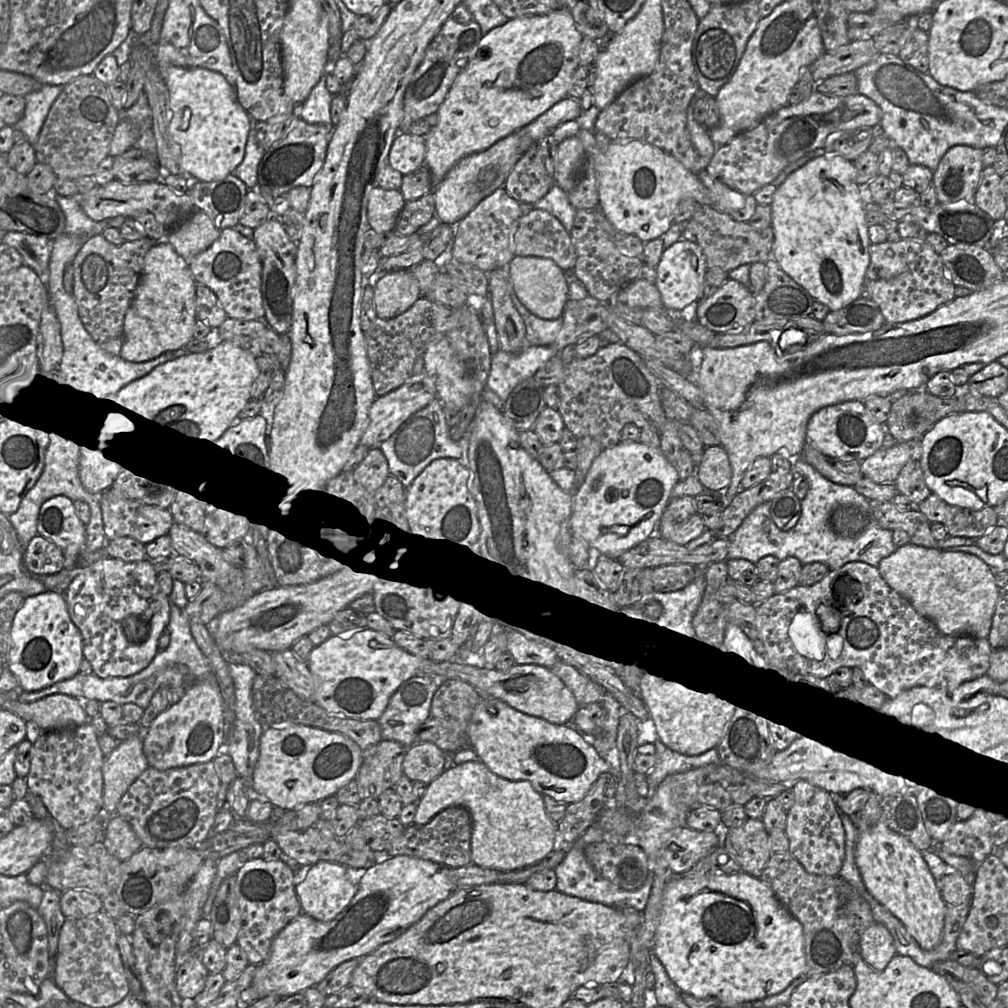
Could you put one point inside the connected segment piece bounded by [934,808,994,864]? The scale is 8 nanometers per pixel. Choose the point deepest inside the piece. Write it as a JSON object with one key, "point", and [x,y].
{"point":[970,838]}

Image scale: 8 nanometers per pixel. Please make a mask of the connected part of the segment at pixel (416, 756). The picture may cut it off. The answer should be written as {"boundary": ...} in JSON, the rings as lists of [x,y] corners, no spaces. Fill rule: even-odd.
{"boundary":[[[416,742],[407,748],[403,760],[403,775],[411,781],[431,783],[444,770],[444,752],[431,742]]]}

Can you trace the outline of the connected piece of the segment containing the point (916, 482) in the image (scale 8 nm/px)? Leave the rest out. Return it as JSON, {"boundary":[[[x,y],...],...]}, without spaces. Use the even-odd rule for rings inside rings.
{"boundary":[[[909,460],[904,465],[894,484],[897,491],[915,505],[924,501],[932,493],[924,481],[923,472],[917,460]]]}

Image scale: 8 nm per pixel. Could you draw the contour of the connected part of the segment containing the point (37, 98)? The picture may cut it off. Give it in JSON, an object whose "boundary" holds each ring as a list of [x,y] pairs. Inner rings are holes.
{"boundary":[[[43,85],[40,89],[23,97],[25,101],[24,114],[13,128],[23,132],[33,147],[38,140],[48,112],[63,87],[64,85]]]}

